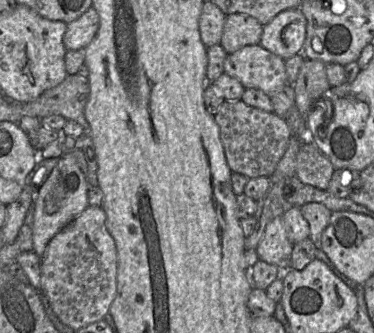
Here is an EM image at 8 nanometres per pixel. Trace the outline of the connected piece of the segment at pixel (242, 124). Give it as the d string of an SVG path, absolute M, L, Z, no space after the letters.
M225 100L214 119L219 126L226 161L233 172L248 178L270 177L273 174L293 135L285 119L274 112L247 105L242 100Z

